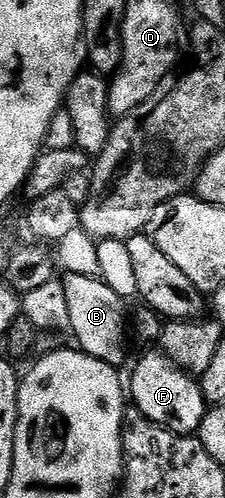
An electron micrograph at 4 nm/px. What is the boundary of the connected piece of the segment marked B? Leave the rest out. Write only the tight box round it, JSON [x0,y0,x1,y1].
[62,272,125,366]

